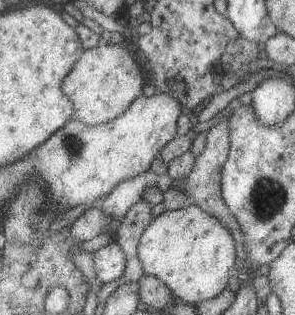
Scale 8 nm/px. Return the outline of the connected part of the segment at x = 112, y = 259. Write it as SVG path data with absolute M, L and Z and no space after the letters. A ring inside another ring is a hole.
M115 238L94 252L96 274L103 284L119 280L128 267L127 254Z

